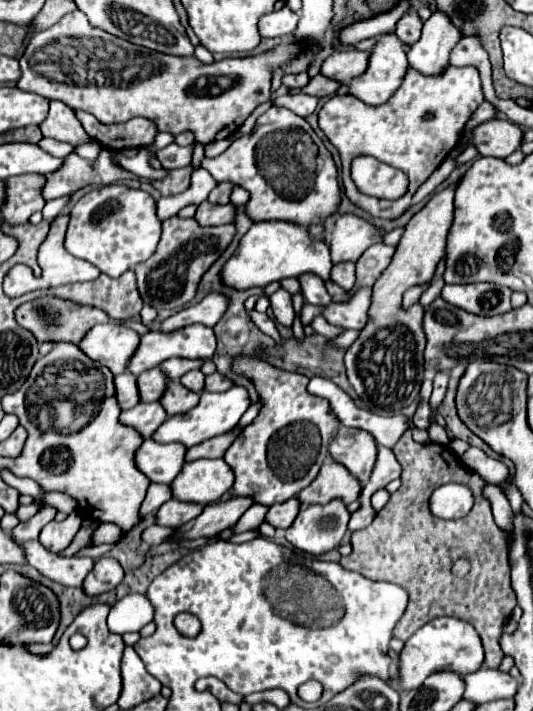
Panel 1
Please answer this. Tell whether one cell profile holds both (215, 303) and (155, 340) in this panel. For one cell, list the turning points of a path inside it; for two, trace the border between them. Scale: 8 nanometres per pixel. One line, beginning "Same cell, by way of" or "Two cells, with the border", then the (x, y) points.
Two cells, with the border (158, 327), (163, 332), (172, 332), (173, 330), (178, 330), (183, 326), (190, 326), (191, 324), (196, 323), (201, 323), (205, 326), (214, 327)

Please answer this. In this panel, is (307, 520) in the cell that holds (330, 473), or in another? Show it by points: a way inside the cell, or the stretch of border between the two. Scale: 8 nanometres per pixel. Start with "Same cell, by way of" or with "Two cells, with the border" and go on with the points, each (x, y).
Two cells, with the border (302, 506), (310, 506), (311, 504), (326, 504), (327, 502), (334, 500), (335, 498), (340, 498), (347, 505)

